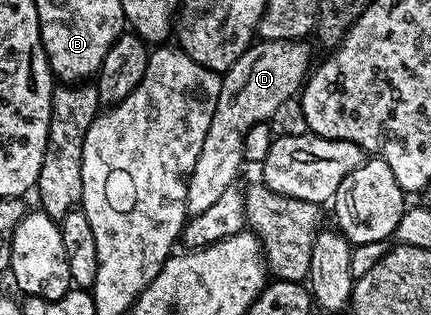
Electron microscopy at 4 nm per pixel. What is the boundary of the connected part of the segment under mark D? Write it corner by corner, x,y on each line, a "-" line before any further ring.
259,39
232,62
232,66
222,76
220,98
216,102
216,110
212,114
212,126
208,126
208,134
204,134
204,146
200,146
200,158
196,158
196,166
186,178
186,210
190,216
204,214
215,202
239,179
238,171
244,165
244,138
252,126
273,121
273,116
282,108
285,100
299,95
300,89
308,79
311,71
310,48
302,40
264,40

